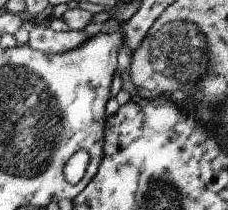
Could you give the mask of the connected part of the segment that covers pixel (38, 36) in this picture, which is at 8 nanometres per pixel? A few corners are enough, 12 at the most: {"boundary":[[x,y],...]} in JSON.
{"boundary":[[35,26],[28,33],[31,49],[60,54],[89,39],[83,30],[58,32]]}

